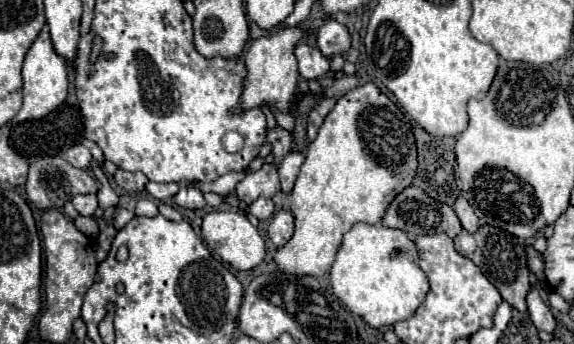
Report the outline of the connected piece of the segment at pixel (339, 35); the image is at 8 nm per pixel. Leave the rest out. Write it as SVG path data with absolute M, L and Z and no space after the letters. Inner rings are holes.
M326 20L318 30L316 44L326 58L330 58L334 54L344 54L350 50L350 34L348 34L346 26L342 26L340 22Z

